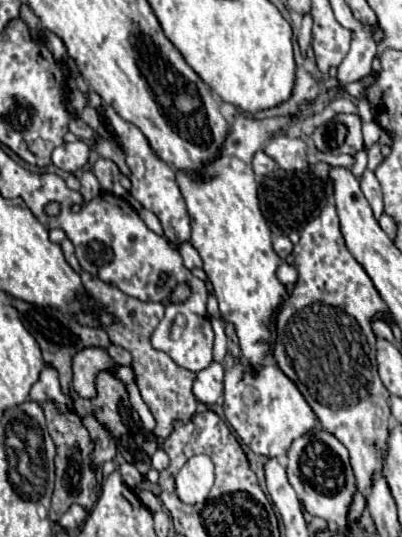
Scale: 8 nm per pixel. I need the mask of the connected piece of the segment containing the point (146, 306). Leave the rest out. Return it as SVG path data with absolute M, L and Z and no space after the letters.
M63 240L61 242L61 248L63 248L63 254L65 254L65 260L73 266L75 272L81 274L81 280L83 280L83 286L85 290L97 298L107 312L113 312L117 322L111 324L111 326L103 326L105 332L109 334L109 340L117 346L123 346L125 350L131 352L133 356L133 372L135 372L135 382L141 390L141 396L145 400L145 404L149 406L151 414L155 416L157 420L157 428L155 428L155 436L157 438L167 438L173 430L173 420L191 420L193 414L195 414L195 408L197 408L197 398L193 394L193 380L195 380L195 374L189 372L187 368L181 368L177 366L169 356L165 356L163 352L157 352L149 338L151 338L151 332L155 330L155 326L159 324L159 320L163 318L163 304L155 304L155 302L141 302L141 300L135 300L127 294L123 294L119 288L113 288L105 282L101 282L97 276L87 276L81 268L79 268L79 262L75 258L75 248L71 244L71 240Z

